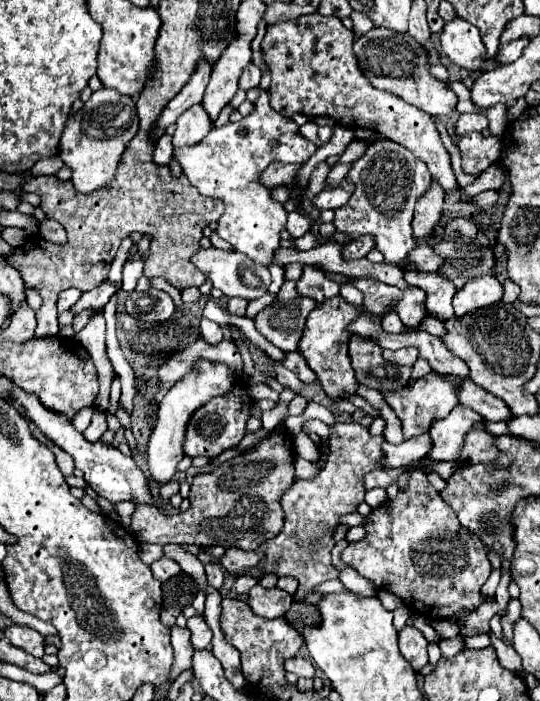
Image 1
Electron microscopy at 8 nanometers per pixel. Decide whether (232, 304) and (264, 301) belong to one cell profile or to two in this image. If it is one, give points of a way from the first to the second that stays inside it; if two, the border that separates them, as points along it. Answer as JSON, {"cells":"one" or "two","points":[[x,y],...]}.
{"cells":"two","points":[[245,316],[249,301]]}

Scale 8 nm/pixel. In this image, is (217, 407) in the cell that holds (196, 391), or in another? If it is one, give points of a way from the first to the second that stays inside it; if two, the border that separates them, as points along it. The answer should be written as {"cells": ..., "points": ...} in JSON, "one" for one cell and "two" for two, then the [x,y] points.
{"cells":"two","points":[[185,455],[183,443],[193,413],[202,406],[205,406],[212,398],[230,393],[234,386]]}

